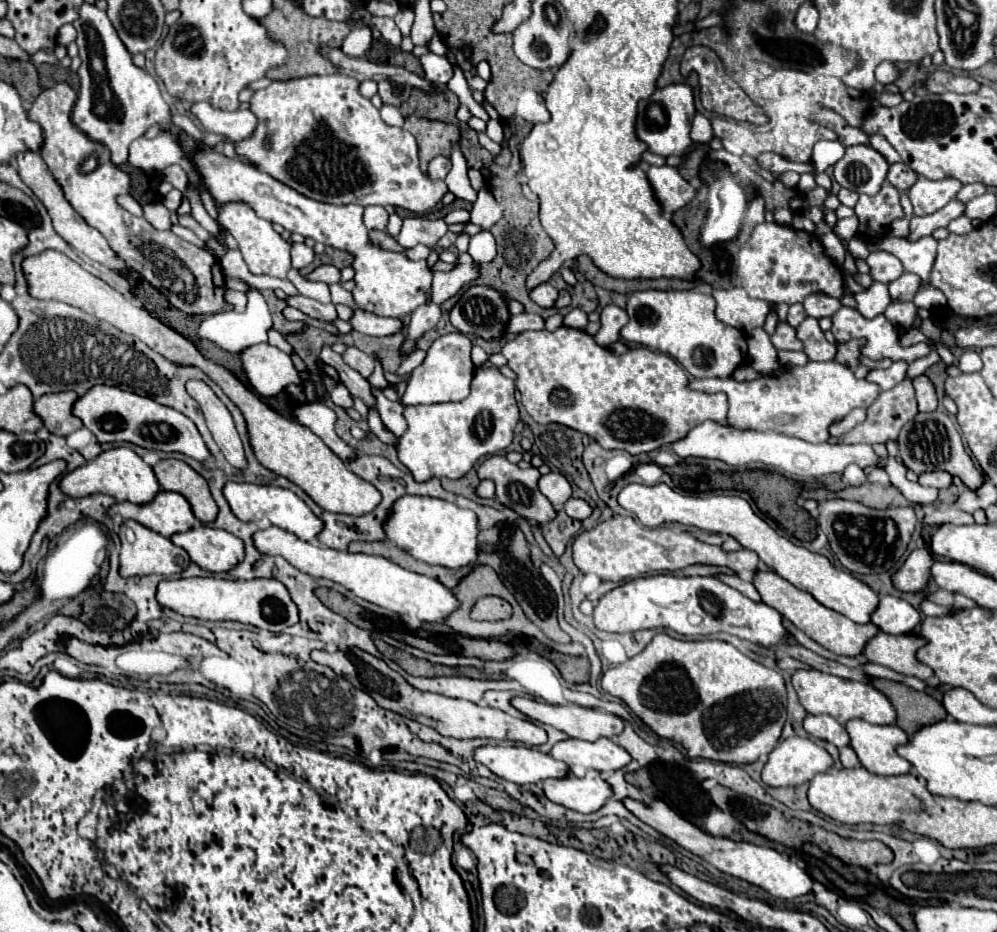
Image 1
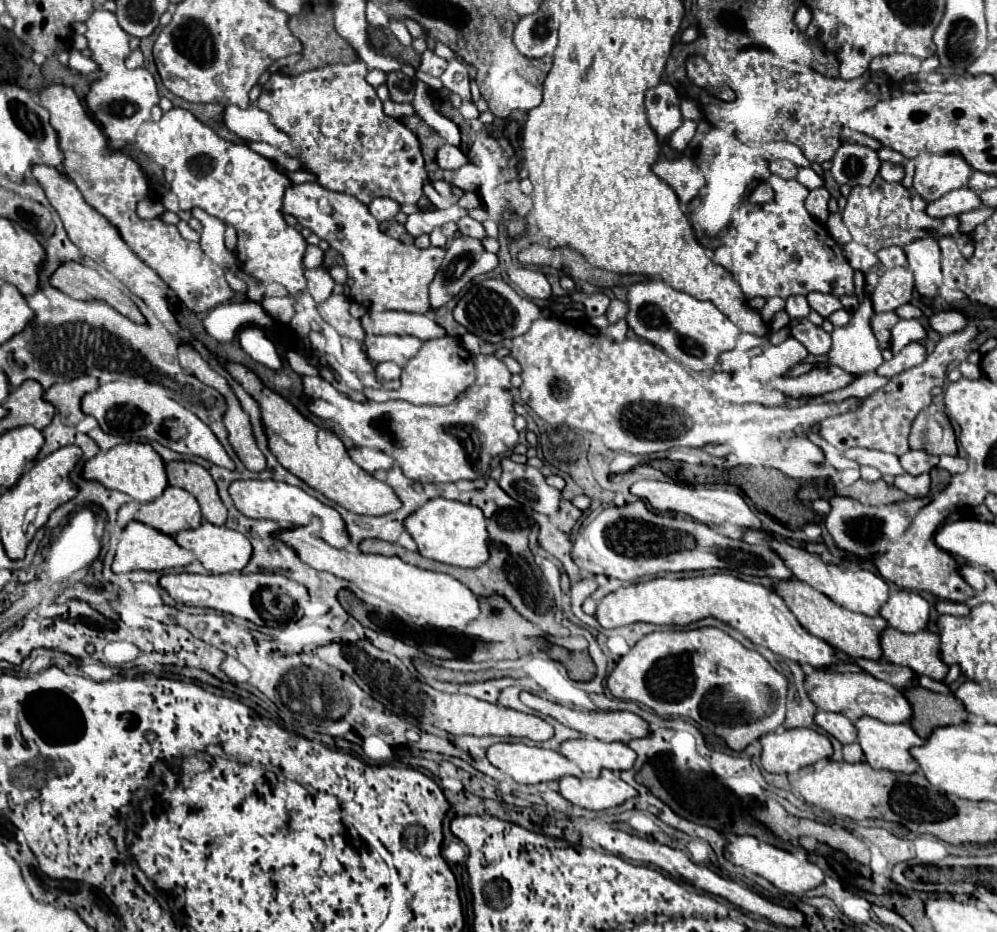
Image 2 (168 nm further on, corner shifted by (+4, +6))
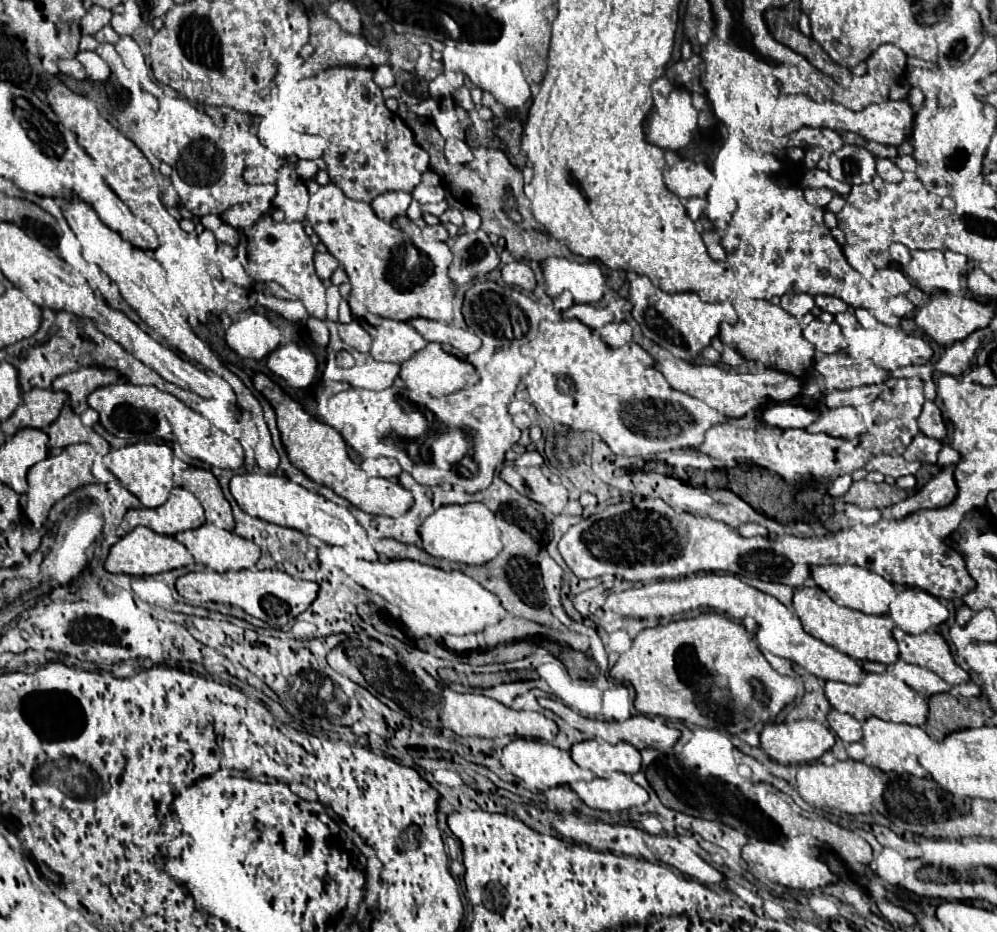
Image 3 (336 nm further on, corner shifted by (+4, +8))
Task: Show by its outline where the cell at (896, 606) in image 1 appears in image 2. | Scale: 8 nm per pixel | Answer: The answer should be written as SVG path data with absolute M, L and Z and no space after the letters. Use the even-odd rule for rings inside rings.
M896 590L882 606L880 616L888 622L888 626L900 632L918 632L928 622L930 604L918 592Z

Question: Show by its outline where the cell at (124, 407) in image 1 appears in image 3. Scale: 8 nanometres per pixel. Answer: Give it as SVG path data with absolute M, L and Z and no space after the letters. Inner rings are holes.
M118 380L110 386L98 388L88 398L90 408L100 414L102 426L128 442L180 442L186 456L202 460L216 468L240 470L244 464L244 452L236 438L218 430L200 412L192 410L176 396L158 390L156 386L134 386L130 382Z

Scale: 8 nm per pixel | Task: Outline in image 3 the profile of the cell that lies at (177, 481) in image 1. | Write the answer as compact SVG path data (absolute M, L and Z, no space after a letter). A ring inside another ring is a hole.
M188 468L184 472L184 488L196 496L202 496L206 520L210 524L224 528L224 530L234 528L234 516L232 516L230 502L226 500L218 478L210 470Z

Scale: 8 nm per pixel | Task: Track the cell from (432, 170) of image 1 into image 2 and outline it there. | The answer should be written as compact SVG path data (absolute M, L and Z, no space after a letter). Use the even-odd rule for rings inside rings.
M444 144L436 154L436 162L444 170L458 170L460 166L464 166L468 162L468 158L460 152L460 148Z

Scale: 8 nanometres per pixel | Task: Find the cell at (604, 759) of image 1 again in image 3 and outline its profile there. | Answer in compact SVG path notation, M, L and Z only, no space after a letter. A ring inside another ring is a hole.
M580 742L570 750L572 760L580 766L590 770L598 778L610 778L614 772L636 774L642 770L640 750L632 744L608 744L608 742Z

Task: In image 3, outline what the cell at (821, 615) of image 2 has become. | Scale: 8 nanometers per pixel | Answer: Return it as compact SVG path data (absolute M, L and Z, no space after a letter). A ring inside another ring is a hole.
M800 588L794 594L794 612L798 614L802 628L826 642L828 646L852 656L858 662L882 662L882 664L894 664L898 660L898 644L892 636L892 628L896 626L890 616L870 616L862 614L844 606L838 606L834 600L826 596L820 588Z

